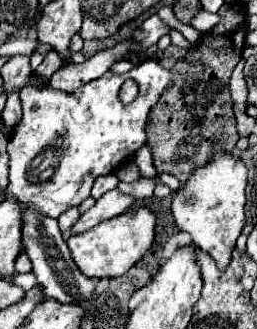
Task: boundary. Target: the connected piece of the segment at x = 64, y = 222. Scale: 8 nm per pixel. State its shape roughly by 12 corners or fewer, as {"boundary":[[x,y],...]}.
{"boundary":[[78,209],[66,211],[58,219],[62,237],[72,235],[72,225],[80,217]]}

